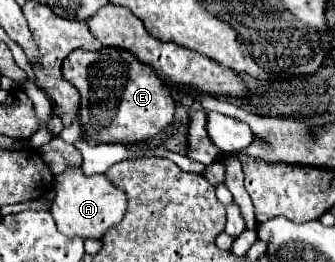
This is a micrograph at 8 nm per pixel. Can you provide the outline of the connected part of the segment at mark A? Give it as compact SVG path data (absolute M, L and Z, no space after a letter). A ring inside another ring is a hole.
M67 168L67 172L55 176L55 200L49 212L53 214L59 232L63 232L69 238L103 238L103 234L111 226L117 226L123 220L125 208L125 192L121 188L115 188L105 174L85 176L81 168Z

